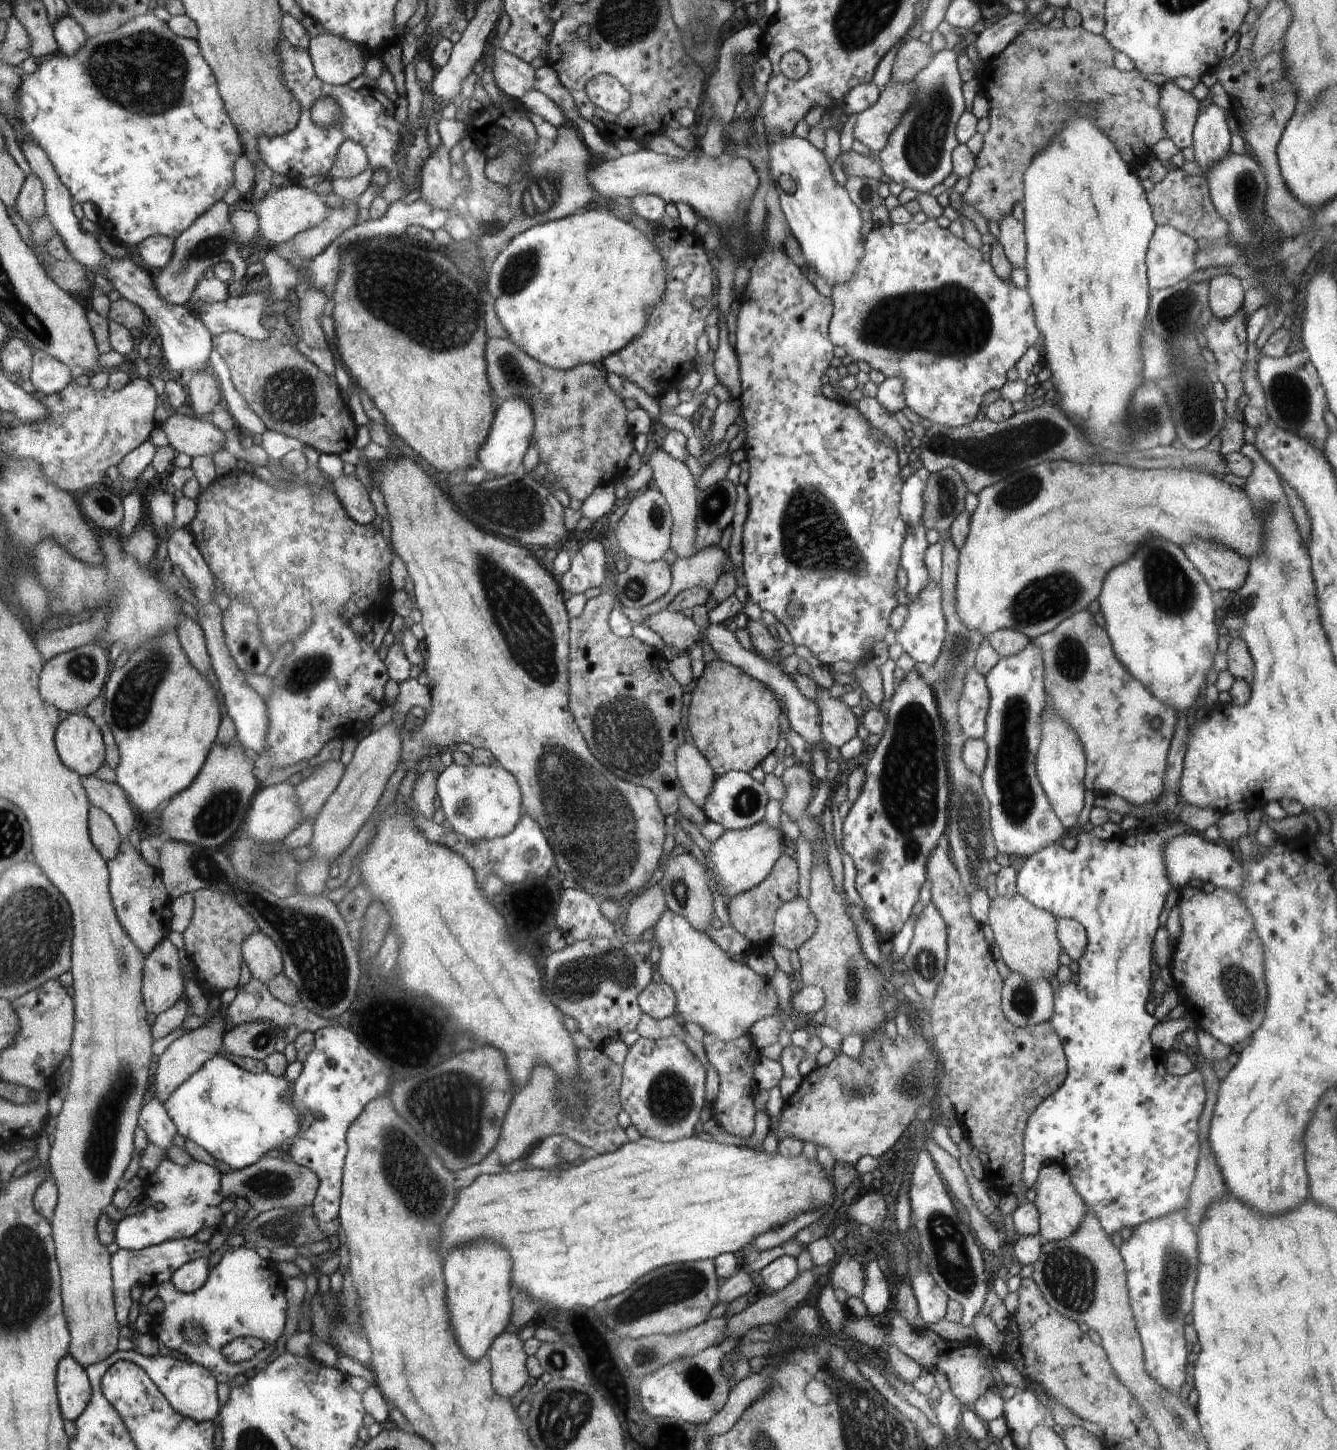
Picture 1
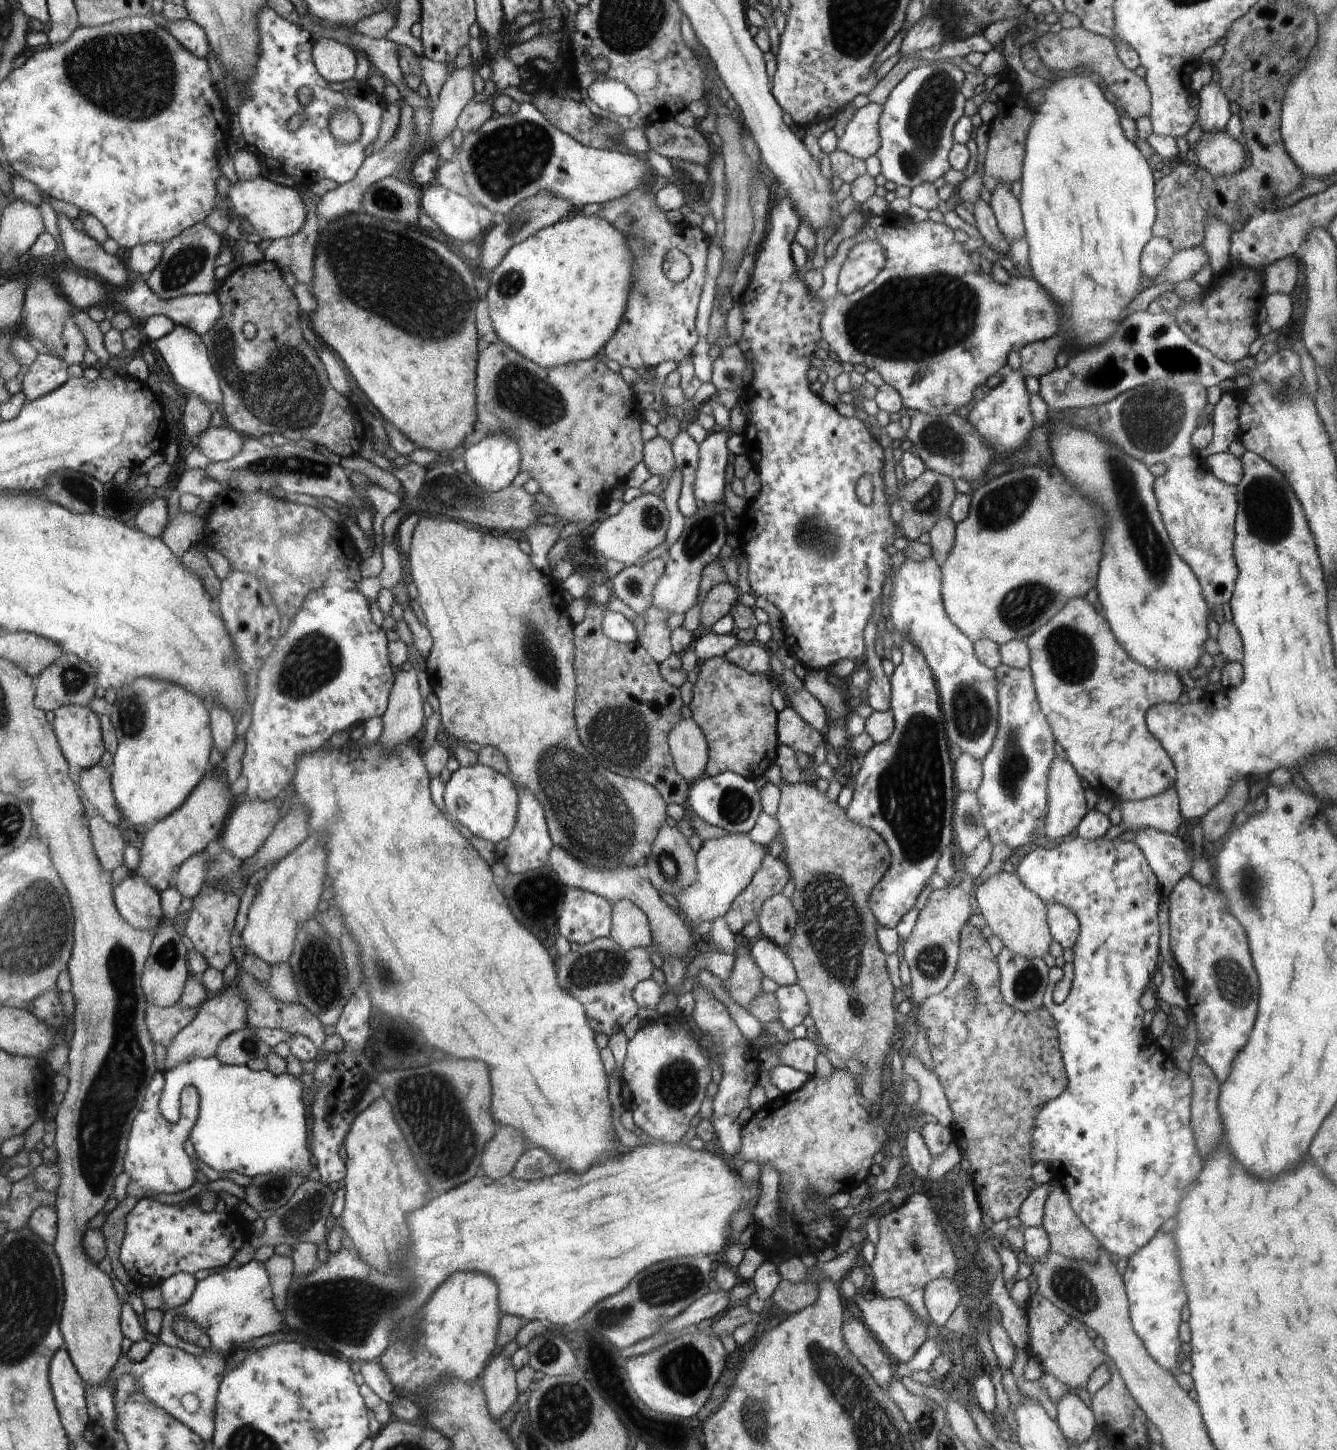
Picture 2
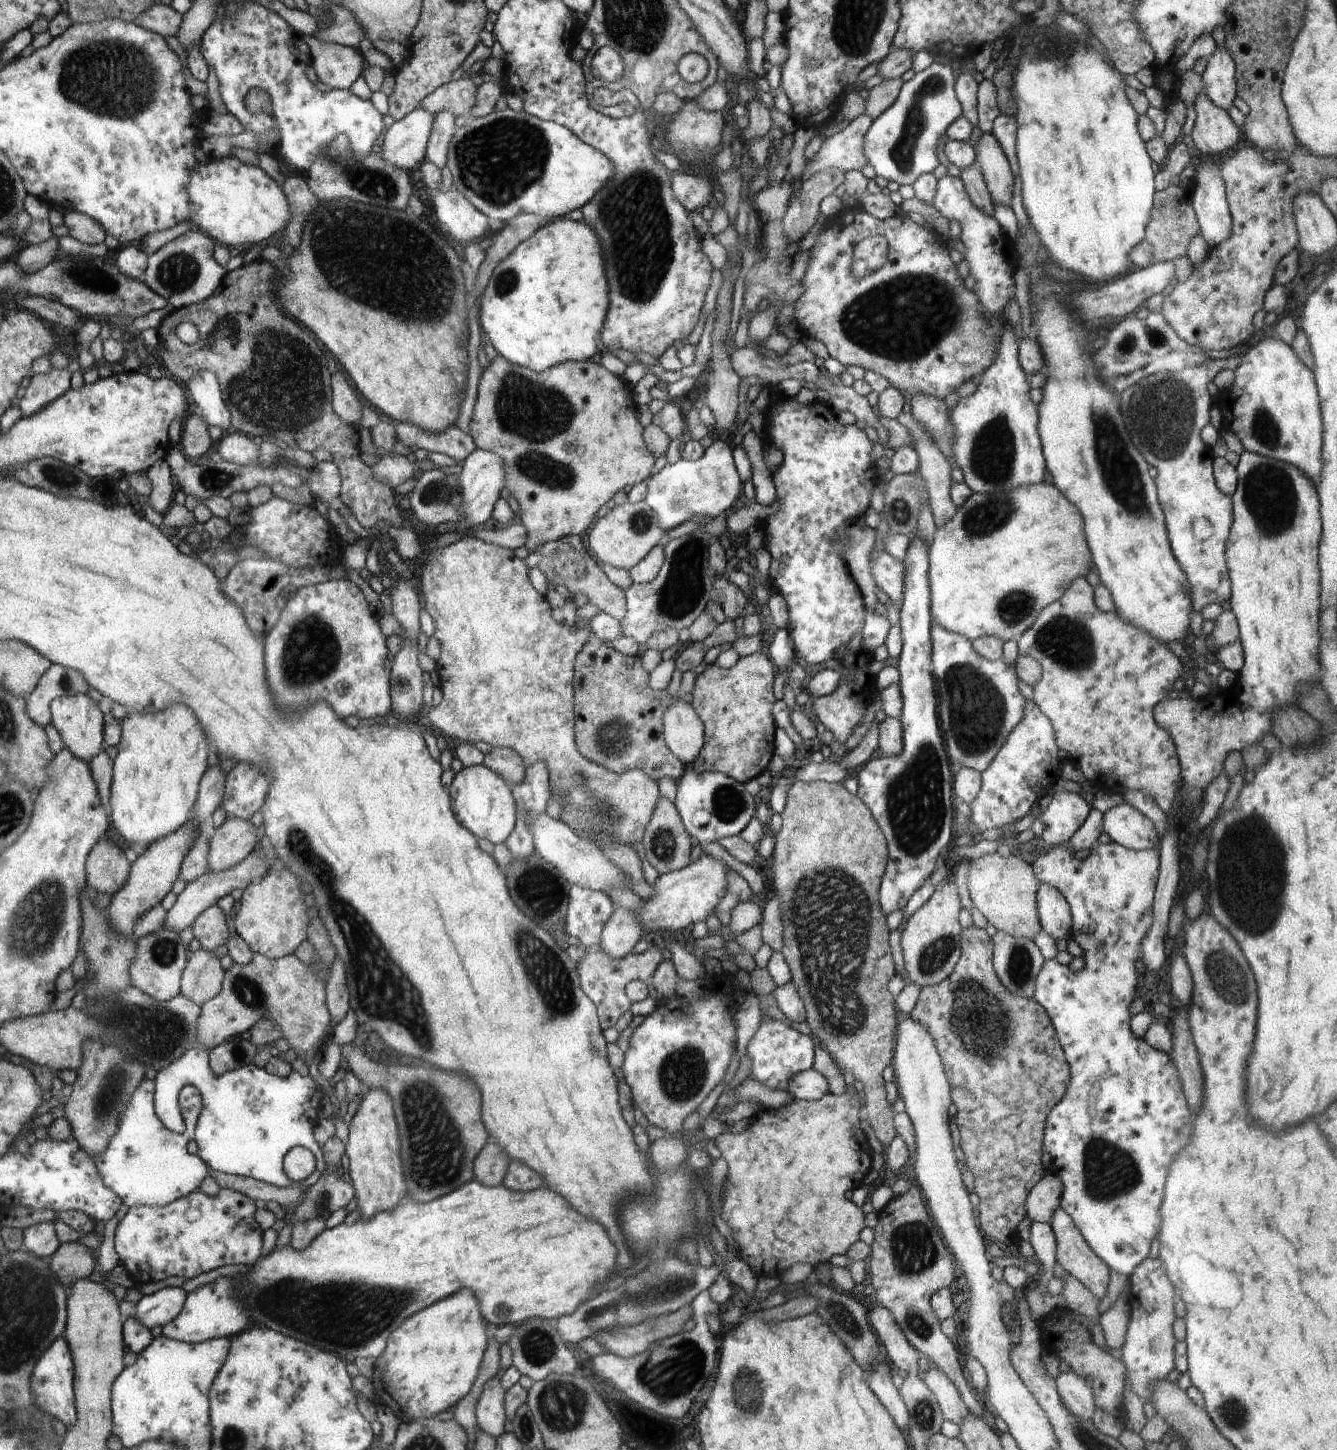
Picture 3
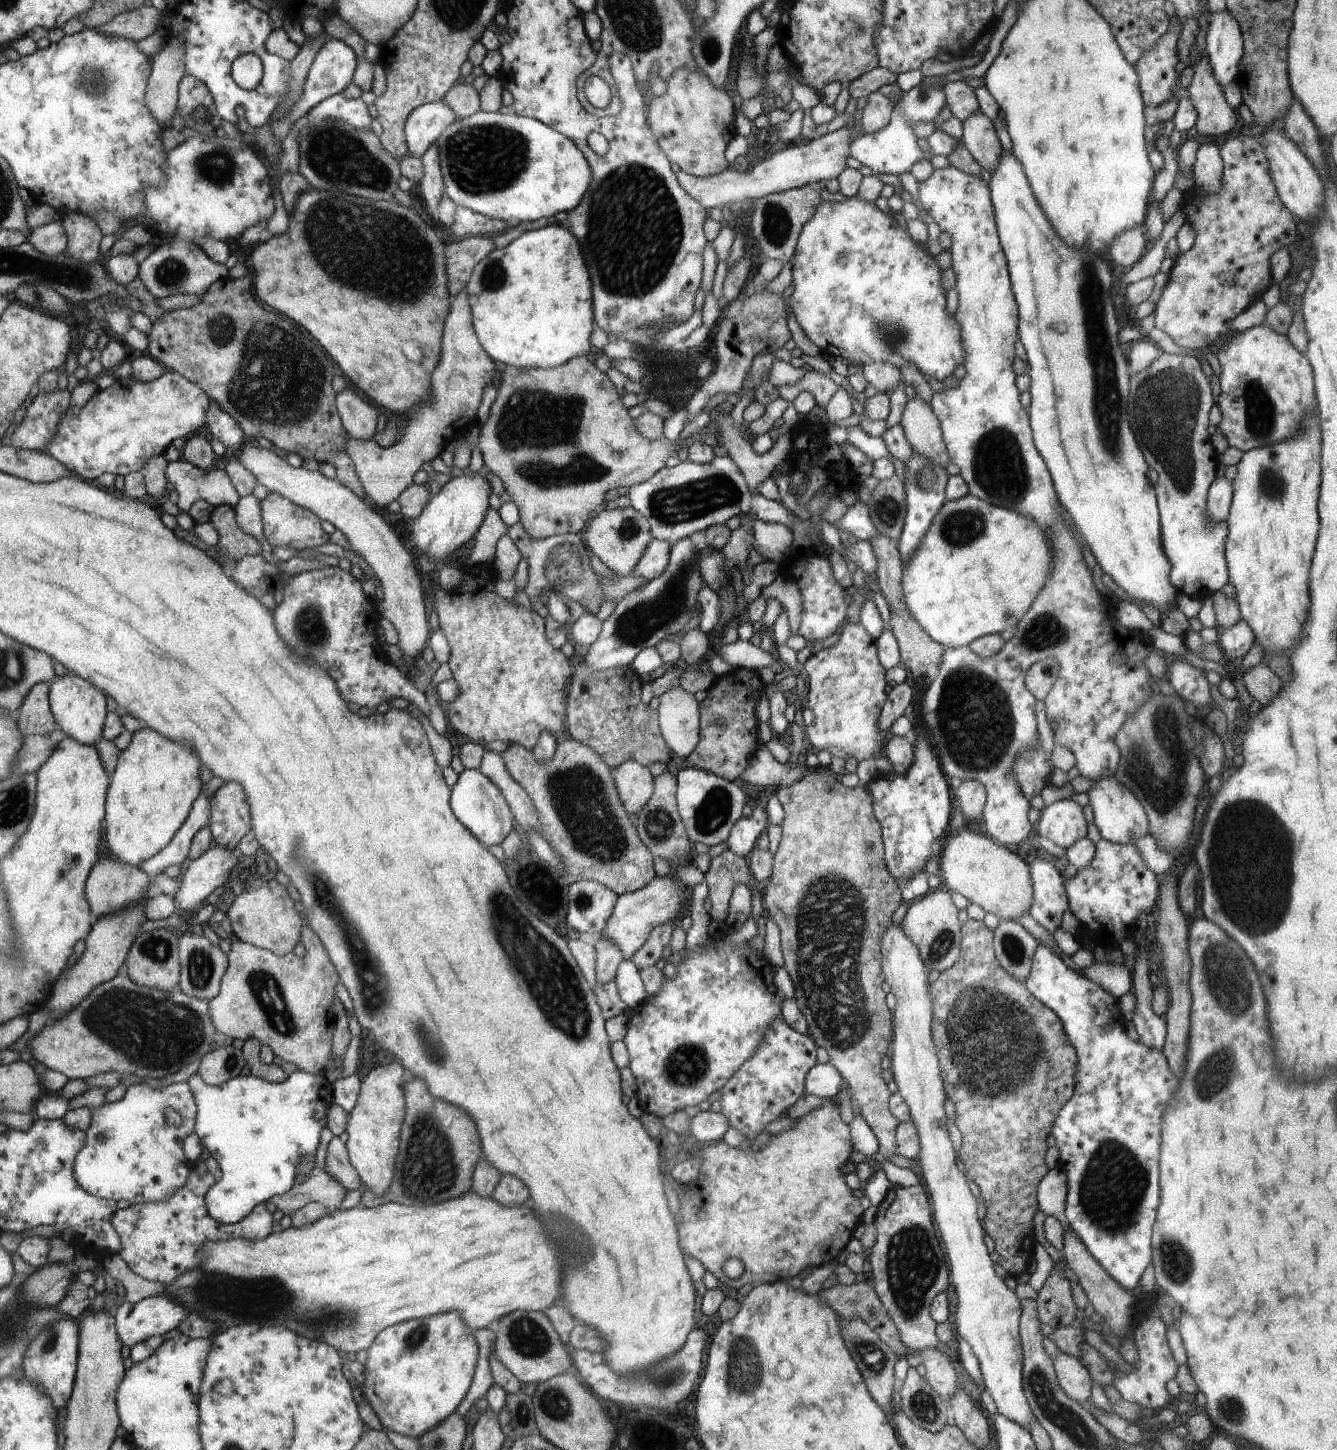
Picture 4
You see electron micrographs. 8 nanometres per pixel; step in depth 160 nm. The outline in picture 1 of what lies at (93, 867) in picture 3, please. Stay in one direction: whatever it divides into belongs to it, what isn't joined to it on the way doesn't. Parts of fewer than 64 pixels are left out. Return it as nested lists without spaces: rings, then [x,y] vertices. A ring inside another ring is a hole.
[[[89,808],[89,835],[106,862],[116,859],[122,838],[113,820],[101,808]]]

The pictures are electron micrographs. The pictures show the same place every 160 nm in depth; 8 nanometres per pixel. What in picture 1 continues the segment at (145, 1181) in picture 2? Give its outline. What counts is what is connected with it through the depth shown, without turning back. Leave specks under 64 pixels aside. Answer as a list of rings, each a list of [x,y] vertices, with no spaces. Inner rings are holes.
[[[149,1096],[138,1115],[138,1124],[147,1134],[148,1141],[167,1149],[177,1134],[174,1122],[170,1120],[164,1105],[154,1096]],[[164,1158],[153,1175],[146,1182],[142,1195],[149,1198],[152,1202],[143,1211],[125,1217],[117,1222],[115,1228],[115,1241],[120,1249],[143,1249],[151,1247],[169,1240],[183,1239],[194,1237],[194,1235],[202,1228],[209,1228],[213,1235],[220,1232],[221,1227],[228,1222],[231,1217],[222,1212],[220,1204],[225,1200],[225,1194],[221,1189],[222,1173],[212,1165],[200,1163],[193,1160],[187,1165],[178,1165],[168,1158]],[[155,1204],[162,1204],[163,1211],[157,1211]]]

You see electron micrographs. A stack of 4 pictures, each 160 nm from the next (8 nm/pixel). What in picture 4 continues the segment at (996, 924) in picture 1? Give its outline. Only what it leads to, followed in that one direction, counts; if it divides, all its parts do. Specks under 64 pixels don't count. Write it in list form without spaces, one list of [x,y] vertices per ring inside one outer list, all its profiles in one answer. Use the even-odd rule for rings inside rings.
[[[968,828],[956,836],[947,836],[947,839],[944,853],[937,857],[943,887],[959,892],[970,903],[994,914],[999,921],[1018,922],[1018,918],[1029,913],[1033,904],[1033,882],[1029,864],[1022,857]]]

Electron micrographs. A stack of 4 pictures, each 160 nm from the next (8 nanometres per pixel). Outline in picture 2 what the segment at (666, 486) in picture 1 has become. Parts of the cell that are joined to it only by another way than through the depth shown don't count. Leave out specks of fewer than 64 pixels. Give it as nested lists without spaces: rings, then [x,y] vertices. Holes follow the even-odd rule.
[[[660,435],[644,443],[643,461],[651,475],[662,476],[664,484],[669,482],[677,466],[671,442]]]

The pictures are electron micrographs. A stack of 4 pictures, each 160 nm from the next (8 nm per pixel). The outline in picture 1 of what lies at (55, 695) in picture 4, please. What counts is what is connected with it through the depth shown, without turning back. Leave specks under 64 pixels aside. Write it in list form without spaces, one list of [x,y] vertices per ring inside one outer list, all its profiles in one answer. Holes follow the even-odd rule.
[[[69,715],[58,723],[55,747],[60,760],[81,777],[91,777],[105,761],[105,742],[93,719]]]

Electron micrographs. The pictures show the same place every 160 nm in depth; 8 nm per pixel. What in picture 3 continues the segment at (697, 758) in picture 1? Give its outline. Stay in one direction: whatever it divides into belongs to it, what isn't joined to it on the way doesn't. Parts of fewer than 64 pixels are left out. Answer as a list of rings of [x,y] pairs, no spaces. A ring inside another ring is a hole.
[[[682,698],[665,712],[663,735],[666,746],[687,767],[698,758],[705,743],[705,730],[700,717],[694,707]]]

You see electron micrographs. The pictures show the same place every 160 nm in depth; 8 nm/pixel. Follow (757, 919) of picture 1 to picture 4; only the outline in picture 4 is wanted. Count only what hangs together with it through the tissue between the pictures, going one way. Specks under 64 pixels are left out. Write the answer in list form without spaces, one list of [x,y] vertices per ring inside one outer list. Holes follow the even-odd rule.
[[[725,851],[711,858],[709,871],[705,873],[708,883],[709,915],[712,921],[724,921],[729,913],[729,904],[737,884],[750,886],[753,879],[747,859]]]

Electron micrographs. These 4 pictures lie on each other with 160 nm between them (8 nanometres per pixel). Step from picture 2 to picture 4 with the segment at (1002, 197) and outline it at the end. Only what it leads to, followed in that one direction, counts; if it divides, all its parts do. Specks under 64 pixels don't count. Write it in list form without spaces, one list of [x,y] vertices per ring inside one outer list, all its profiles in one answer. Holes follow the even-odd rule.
[[[978,110],[962,122],[961,141],[981,168],[986,168],[992,174],[998,168],[1003,153],[992,121]]]

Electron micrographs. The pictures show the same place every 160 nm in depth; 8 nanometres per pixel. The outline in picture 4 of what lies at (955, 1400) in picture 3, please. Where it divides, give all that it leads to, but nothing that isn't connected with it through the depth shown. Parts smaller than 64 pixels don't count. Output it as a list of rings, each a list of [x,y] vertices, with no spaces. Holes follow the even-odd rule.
[[[923,1350],[918,1353],[926,1368],[925,1379],[938,1393],[938,1396],[949,1406],[951,1398],[957,1391],[956,1371],[954,1365],[944,1352],[939,1350]]]

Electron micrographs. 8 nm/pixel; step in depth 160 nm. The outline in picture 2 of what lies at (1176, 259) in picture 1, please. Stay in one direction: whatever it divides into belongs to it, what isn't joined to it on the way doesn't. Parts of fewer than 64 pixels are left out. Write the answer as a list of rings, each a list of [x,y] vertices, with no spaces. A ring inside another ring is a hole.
[[[1152,237],[1141,254],[1141,267],[1146,281],[1153,283],[1164,272],[1168,261],[1178,251],[1162,237]]]

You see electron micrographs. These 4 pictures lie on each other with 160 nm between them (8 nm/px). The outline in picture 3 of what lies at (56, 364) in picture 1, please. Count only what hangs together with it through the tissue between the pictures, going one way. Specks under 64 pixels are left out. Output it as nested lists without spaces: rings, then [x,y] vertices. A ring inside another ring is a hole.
[[[53,367],[47,373],[36,373],[18,404],[24,416],[41,411],[42,407],[56,400],[70,388],[71,372],[66,368]]]

